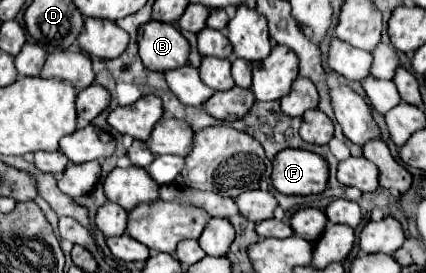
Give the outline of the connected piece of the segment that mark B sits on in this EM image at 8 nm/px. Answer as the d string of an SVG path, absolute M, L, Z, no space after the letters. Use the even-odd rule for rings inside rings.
M149 21L141 25L137 33L137 45L143 65L151 71L165 73L187 65L189 43L181 31L169 23Z

